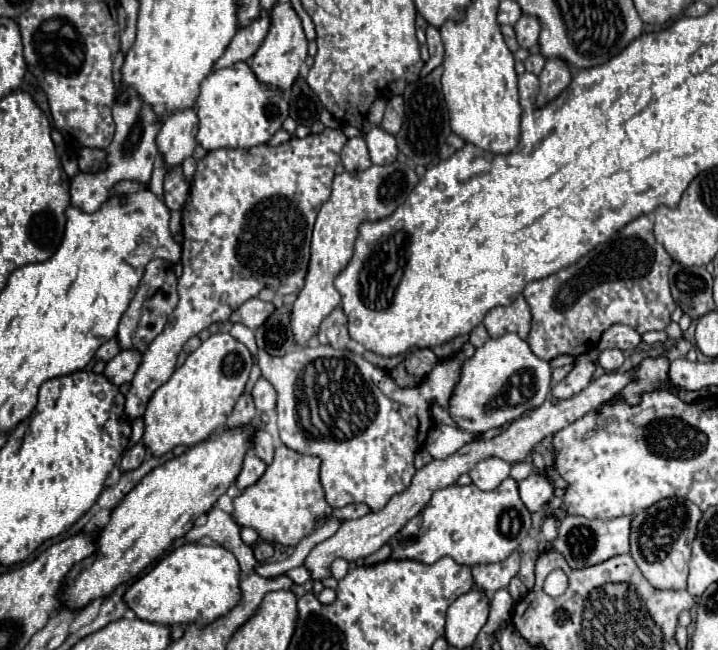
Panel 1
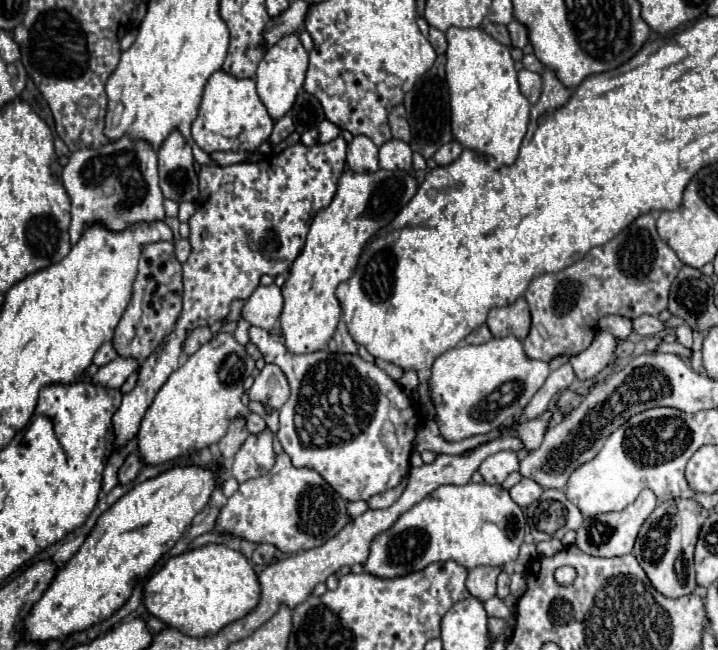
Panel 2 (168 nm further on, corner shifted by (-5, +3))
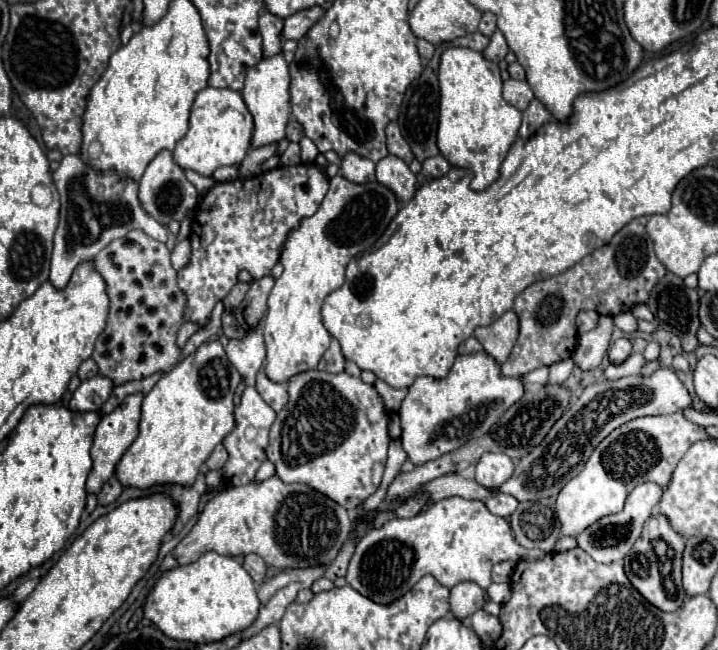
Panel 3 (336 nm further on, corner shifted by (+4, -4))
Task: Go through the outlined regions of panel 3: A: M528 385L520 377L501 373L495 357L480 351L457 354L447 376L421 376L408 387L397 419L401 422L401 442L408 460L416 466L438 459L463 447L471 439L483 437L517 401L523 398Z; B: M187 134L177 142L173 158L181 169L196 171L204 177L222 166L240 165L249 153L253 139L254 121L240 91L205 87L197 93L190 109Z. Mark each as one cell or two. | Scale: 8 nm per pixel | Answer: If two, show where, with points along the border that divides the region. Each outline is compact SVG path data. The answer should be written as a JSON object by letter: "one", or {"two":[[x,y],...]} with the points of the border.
{"A":"one","B":"one"}

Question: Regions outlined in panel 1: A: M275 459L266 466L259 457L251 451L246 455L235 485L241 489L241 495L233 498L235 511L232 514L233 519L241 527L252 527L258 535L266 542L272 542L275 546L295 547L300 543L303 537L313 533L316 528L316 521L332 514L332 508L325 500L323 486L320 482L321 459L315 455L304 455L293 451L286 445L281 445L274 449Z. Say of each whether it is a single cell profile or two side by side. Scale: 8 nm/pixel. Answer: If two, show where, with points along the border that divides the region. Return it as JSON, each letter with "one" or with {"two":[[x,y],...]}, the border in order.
{"A":{"two":[[266,466],[264,473],[253,484],[241,491]]}}

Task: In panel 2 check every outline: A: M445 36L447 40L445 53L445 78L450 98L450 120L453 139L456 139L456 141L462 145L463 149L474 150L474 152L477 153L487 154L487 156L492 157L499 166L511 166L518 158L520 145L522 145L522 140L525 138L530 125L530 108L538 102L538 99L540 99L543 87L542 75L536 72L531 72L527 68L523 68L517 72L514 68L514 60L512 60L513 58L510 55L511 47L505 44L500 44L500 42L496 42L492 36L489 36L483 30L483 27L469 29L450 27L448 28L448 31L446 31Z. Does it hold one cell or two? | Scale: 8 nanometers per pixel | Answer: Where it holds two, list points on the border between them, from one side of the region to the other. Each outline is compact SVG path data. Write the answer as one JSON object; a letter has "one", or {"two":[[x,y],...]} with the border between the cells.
{"A":{"two":[[517,72],[518,89],[531,105]]}}

